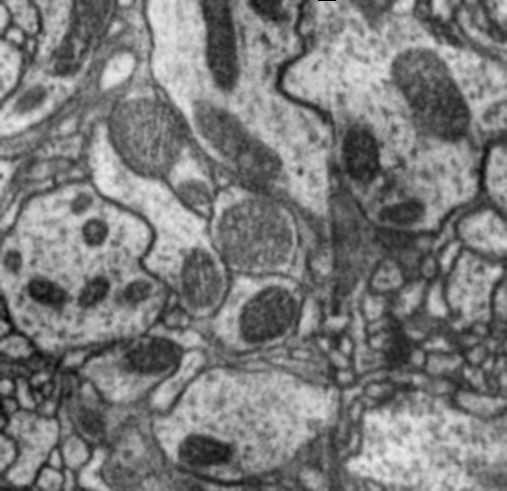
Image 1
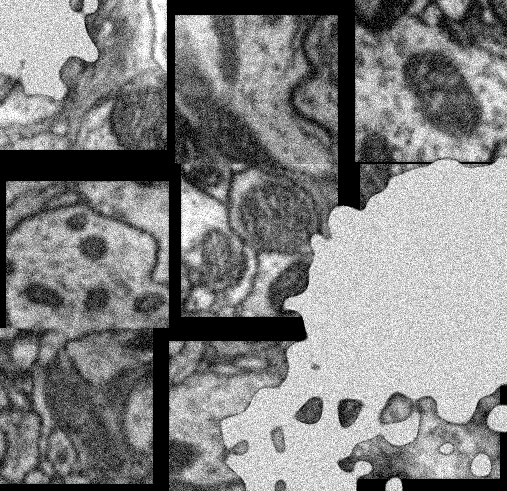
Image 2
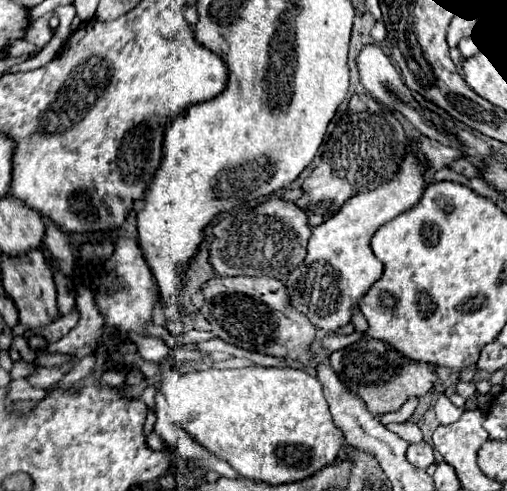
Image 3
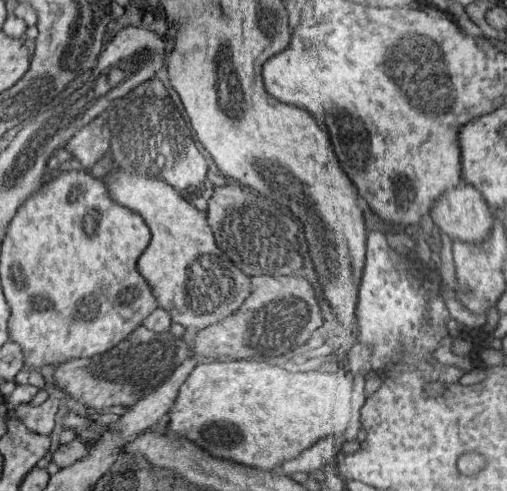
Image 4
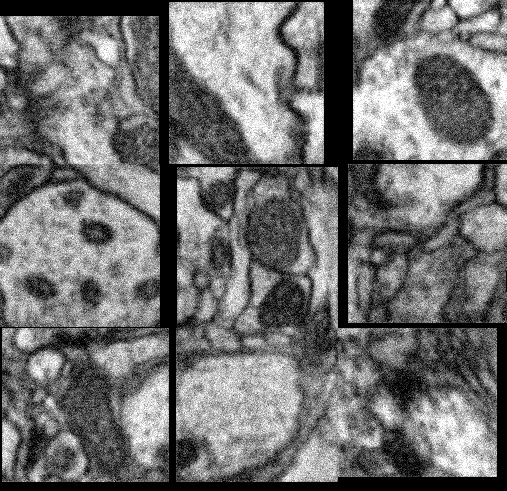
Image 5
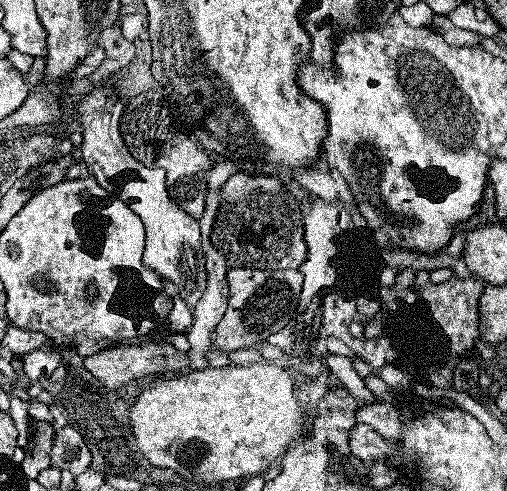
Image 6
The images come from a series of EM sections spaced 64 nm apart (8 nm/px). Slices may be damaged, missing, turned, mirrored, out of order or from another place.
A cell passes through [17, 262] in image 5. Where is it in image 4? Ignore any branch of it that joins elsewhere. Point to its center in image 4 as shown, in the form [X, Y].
[71, 269]

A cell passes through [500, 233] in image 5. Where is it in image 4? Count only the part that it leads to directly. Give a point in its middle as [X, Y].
[463, 213]

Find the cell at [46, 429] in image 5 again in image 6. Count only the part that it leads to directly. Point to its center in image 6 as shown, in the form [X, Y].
[40, 411]

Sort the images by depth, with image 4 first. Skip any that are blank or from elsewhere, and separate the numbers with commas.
4, 3, 1, 2, 6, 5

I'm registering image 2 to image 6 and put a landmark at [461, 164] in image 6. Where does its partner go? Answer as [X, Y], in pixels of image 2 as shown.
[466, 153]

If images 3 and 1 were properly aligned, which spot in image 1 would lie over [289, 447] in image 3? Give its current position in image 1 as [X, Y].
[216, 443]

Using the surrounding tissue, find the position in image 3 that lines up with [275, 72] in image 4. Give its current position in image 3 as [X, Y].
[217, 67]

